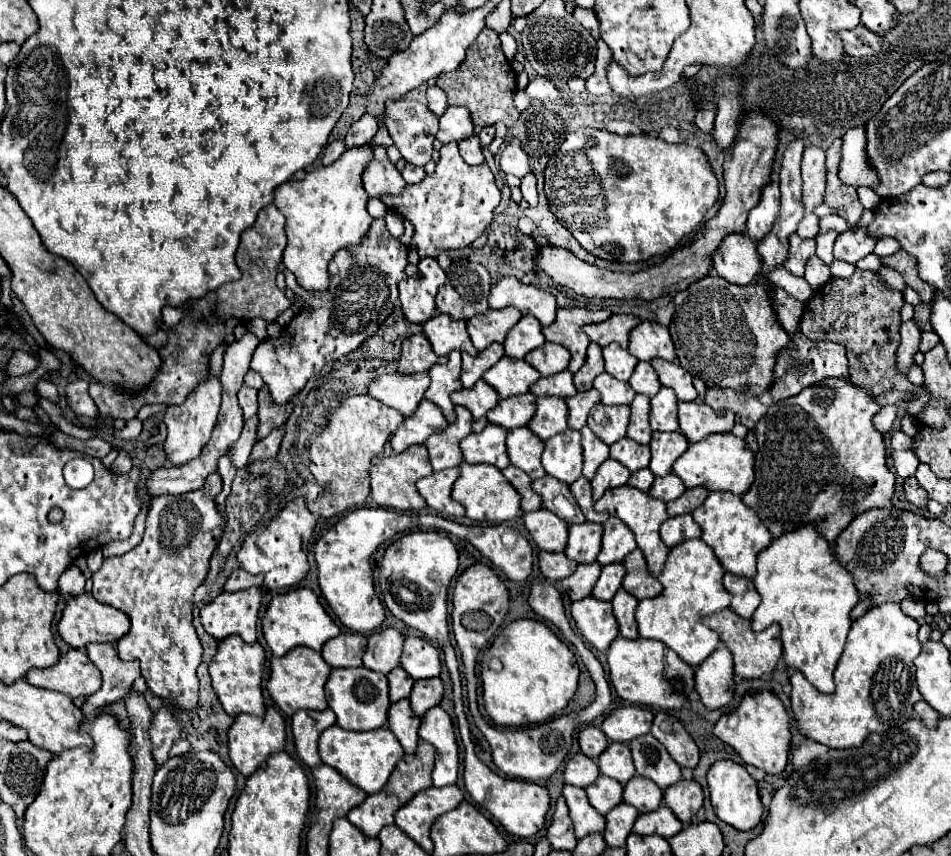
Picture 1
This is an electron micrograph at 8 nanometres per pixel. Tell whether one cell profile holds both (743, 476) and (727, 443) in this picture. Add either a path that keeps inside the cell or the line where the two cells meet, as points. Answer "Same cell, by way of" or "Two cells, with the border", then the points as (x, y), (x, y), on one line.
Same cell, by way of (732, 460)

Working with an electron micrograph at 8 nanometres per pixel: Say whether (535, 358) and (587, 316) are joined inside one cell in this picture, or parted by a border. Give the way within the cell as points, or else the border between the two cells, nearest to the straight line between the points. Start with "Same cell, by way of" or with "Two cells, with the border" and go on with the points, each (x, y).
Two cells, with the border (546, 341), (555, 344), (560, 344), (561, 346), (565, 346), (565, 348), (569, 350), (569, 352), (571, 353), (571, 361), (569, 362), (568, 369)

